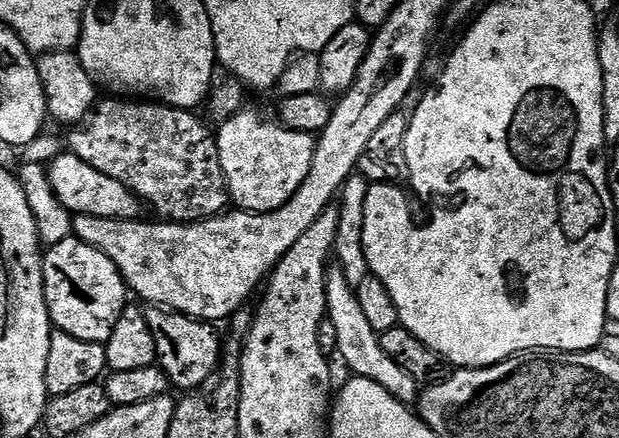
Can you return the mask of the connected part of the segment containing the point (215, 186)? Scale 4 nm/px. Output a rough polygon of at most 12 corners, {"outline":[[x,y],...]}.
{"outline":[[109,96],[68,149],[170,222],[230,205],[191,110]]}

